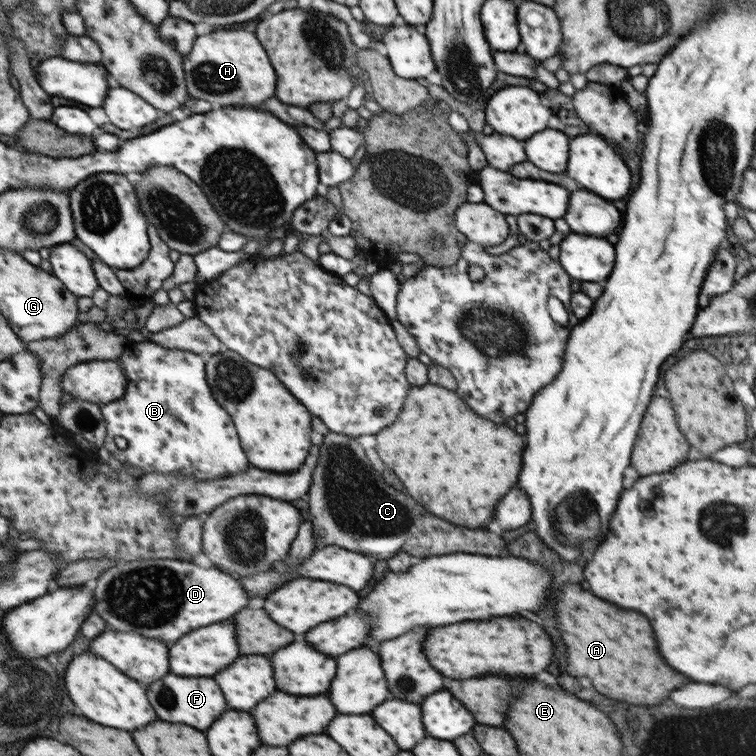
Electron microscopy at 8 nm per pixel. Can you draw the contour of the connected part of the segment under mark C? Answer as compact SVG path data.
M332 431L326 433L320 446L320 460L312 473L307 497L314 532L320 536L320 546L336 544L346 550L358 548L362 550L360 554L376 554L369 556L376 560L394 557L400 551L414 556L415 560L452 553L500 556L508 546L502 538L509 536L454 526L454 523L448 524L442 518L432 516L408 494L394 490L382 480L370 465L359 438Z

